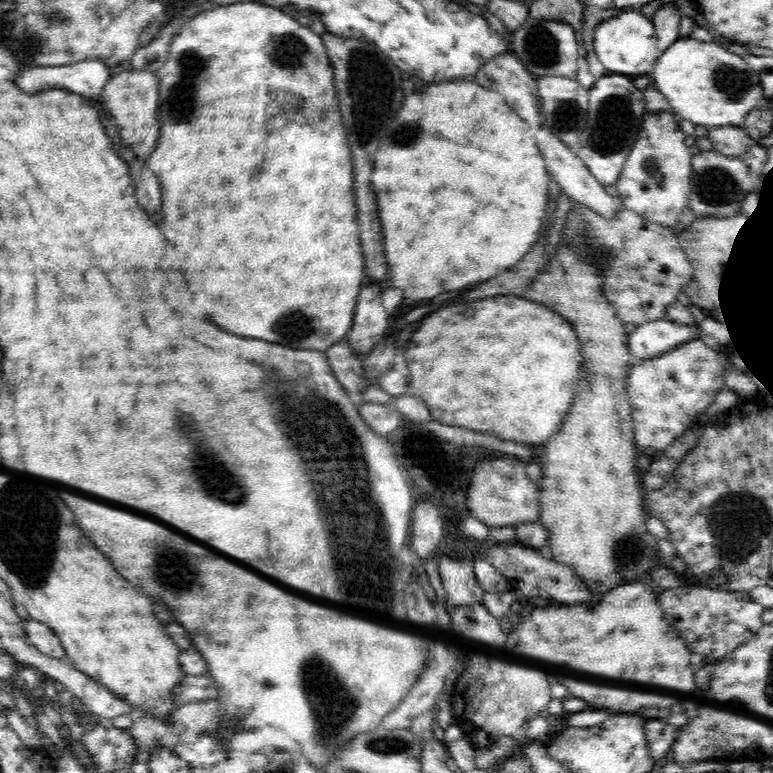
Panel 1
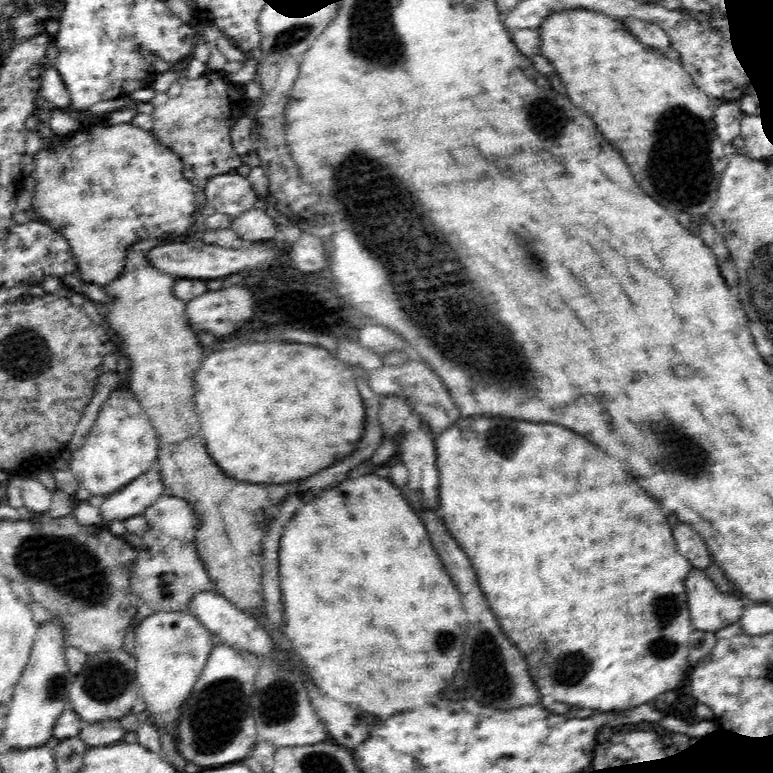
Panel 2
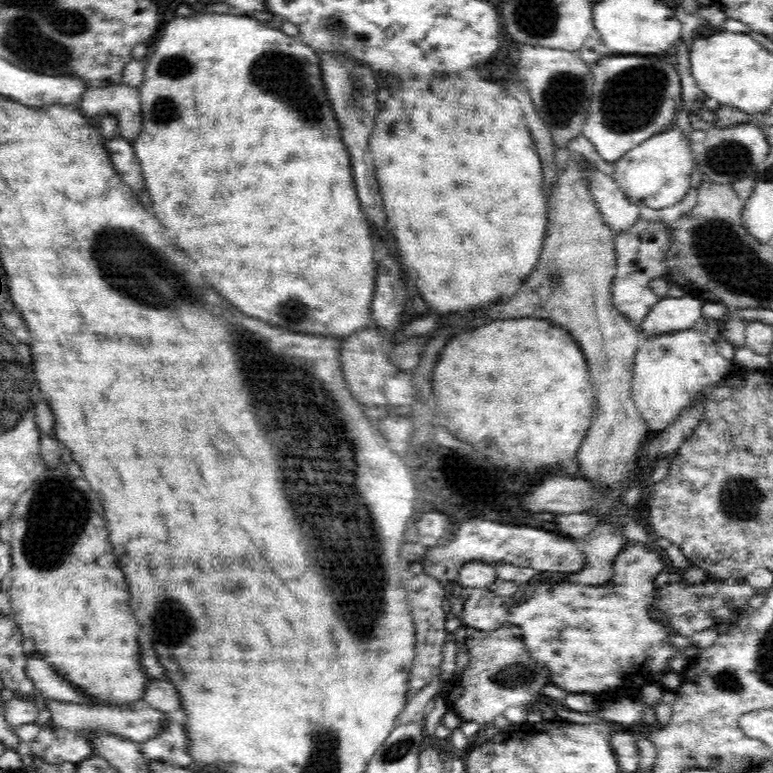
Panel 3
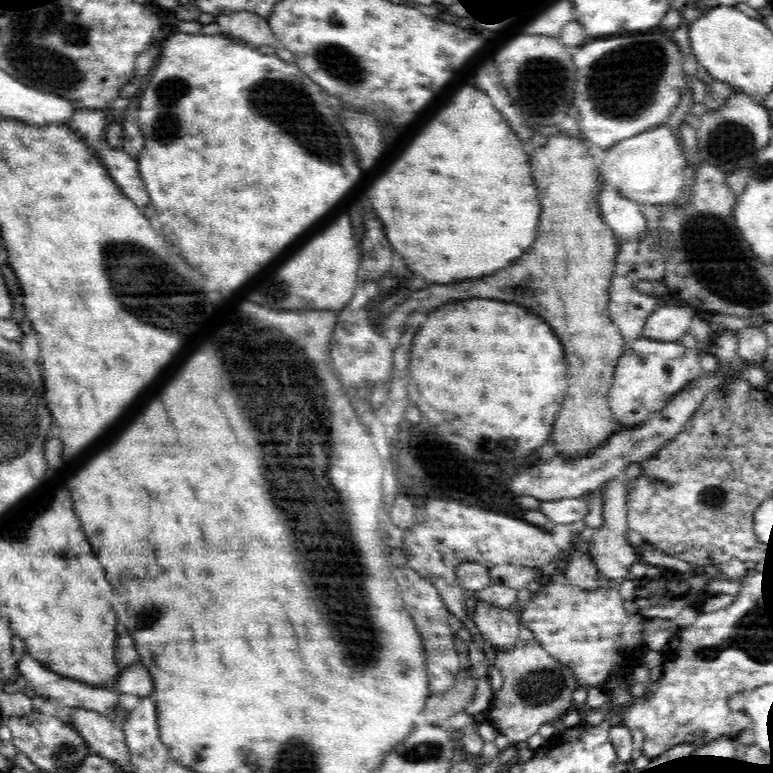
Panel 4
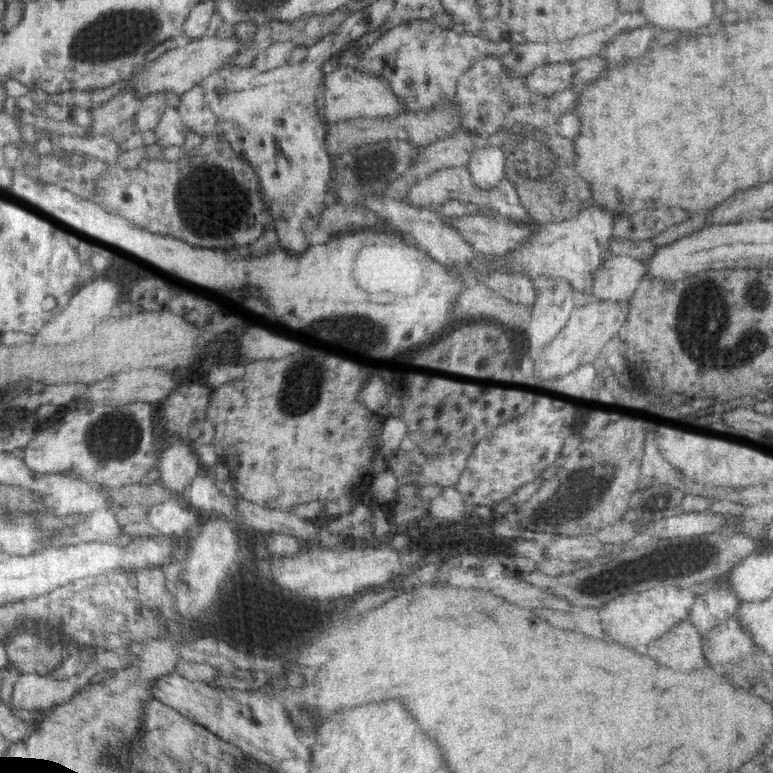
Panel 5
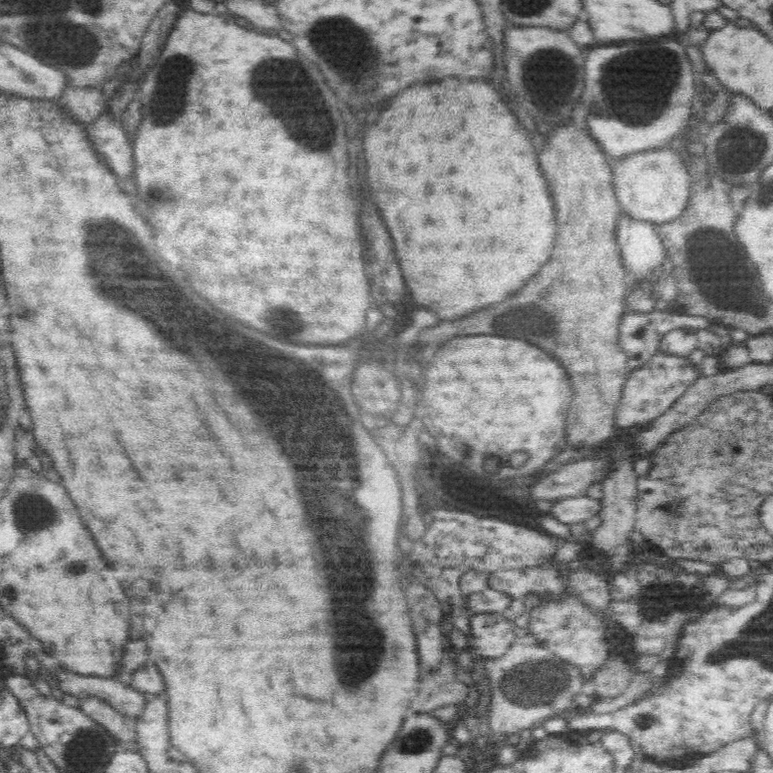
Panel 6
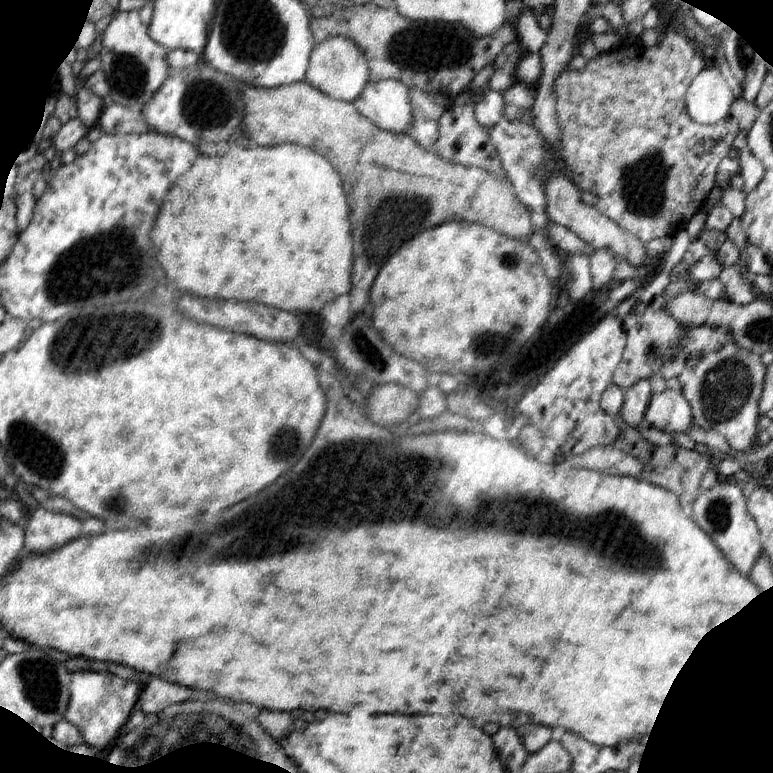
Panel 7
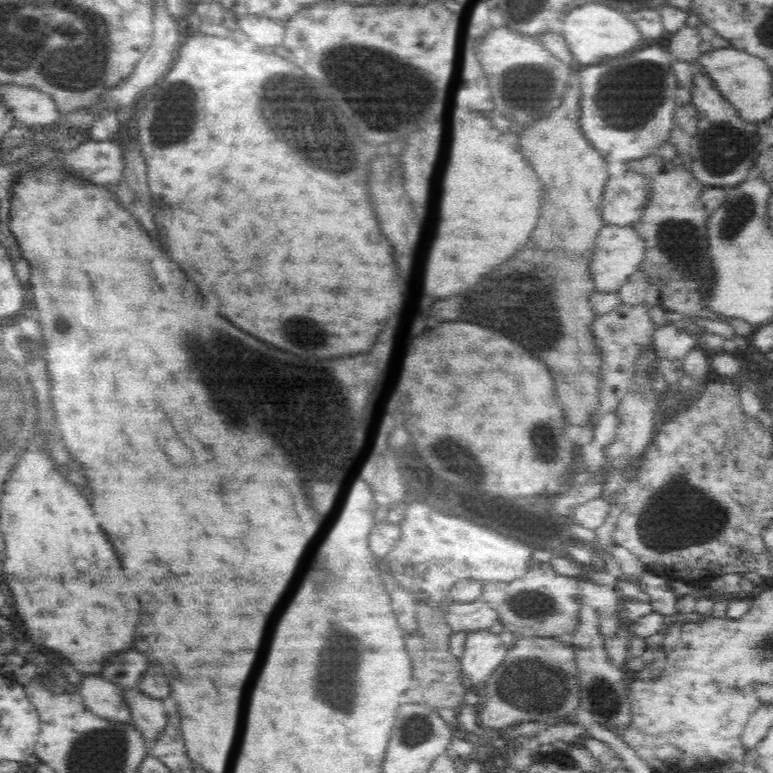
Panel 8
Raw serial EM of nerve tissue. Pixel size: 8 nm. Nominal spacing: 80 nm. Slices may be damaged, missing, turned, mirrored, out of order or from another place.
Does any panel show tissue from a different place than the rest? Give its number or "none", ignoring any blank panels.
5

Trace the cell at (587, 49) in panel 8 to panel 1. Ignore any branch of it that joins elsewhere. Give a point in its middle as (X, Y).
(630, 45)

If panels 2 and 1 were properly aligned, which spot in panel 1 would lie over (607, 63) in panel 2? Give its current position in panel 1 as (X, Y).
(99, 628)

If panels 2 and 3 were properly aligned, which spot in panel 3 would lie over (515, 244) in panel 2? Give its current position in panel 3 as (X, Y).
(231, 480)

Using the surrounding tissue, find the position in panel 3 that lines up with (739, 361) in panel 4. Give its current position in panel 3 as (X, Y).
(751, 350)

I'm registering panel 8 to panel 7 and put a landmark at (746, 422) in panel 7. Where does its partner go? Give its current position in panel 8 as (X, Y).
(510, 716)

